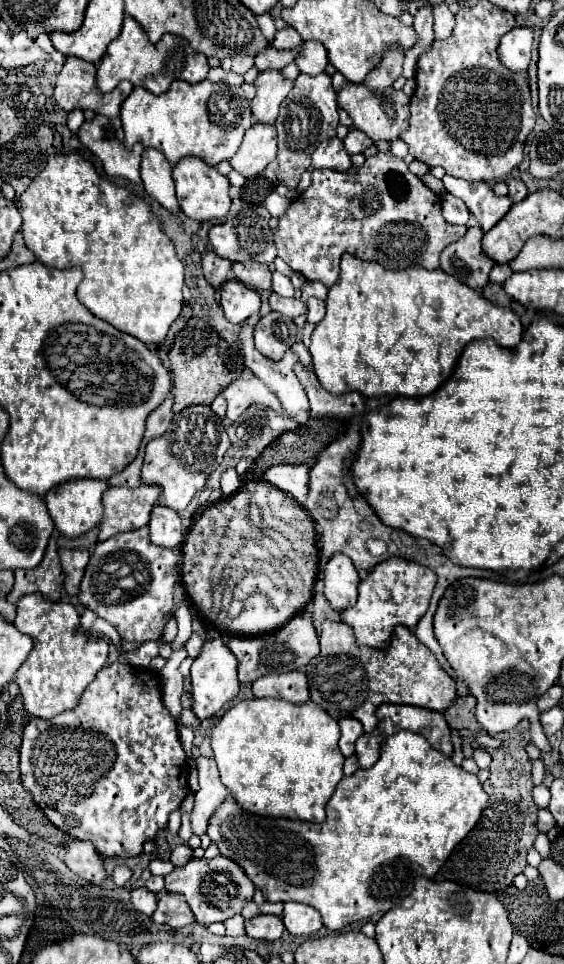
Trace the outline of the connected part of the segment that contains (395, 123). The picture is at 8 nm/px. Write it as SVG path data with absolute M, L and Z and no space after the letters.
M344 84L342 90L336 94L336 102L342 110L348 112L348 116L354 122L354 128L362 130L368 138L380 142L380 140L396 140L402 130L408 128L410 118L410 98L402 90L386 88L382 92L370 92L364 84Z

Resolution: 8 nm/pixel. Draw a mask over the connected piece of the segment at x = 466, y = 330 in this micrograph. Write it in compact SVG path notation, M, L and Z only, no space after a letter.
M344 254L340 278L326 298L326 316L312 332L312 366L322 386L332 394L360 392L362 396L426 396L434 392L452 372L464 346L478 338L494 338L504 348L514 348L522 339L522 323L510 308L488 302L480 292L468 288L440 268L386 270L376 262Z

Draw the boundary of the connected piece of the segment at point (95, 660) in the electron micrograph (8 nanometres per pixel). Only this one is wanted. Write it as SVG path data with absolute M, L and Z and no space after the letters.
M28 594L16 604L14 626L34 640L34 648L18 668L14 681L22 694L24 708L30 716L50 720L56 714L72 710L84 688L108 662L108 642L90 638L80 624L80 614L72 604L46 600L42 594Z

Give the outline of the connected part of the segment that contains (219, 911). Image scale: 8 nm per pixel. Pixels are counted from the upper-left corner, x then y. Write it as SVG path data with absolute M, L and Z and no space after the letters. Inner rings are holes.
M216 856L212 860L192 858L186 866L174 868L166 876L166 890L182 894L188 906L192 908L196 922L202 926L210 926L212 922L224 922L234 914L240 914L244 904L252 900L256 886L246 878L244 870L238 864L234 864L230 858Z

